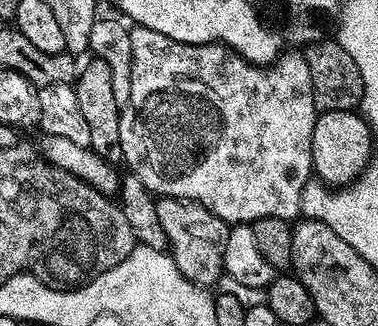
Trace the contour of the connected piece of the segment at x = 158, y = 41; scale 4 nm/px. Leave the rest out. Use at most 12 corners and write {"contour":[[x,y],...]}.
{"contour":[[130,28],[124,164],[230,226],[301,213],[304,56]]}

